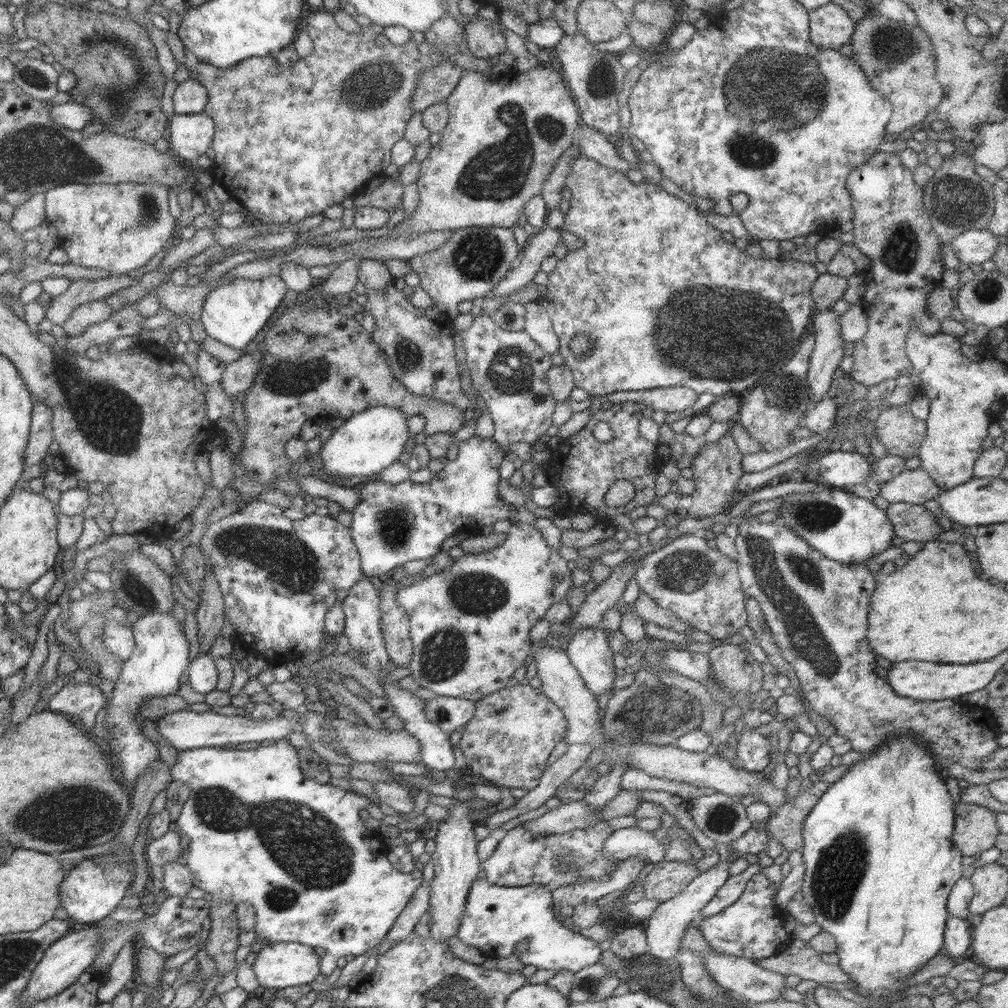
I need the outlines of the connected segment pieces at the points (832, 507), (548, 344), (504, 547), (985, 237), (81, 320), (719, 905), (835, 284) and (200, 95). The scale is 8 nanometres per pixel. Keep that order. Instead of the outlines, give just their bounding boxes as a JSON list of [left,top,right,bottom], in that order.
[[775,487,894,564],[524,301,558,356],[396,522,573,701],[949,229,998,268],[61,299,113,335],[700,863,761,918],[810,273,847,312],[172,79,208,114]]

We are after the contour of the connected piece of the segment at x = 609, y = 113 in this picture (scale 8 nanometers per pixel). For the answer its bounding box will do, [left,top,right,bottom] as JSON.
[554,33,626,137]

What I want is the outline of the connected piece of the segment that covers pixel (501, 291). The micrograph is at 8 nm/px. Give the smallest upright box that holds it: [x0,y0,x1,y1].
[483,225,562,298]

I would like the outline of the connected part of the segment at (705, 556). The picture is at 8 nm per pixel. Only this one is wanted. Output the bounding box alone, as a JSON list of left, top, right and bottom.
[633,533,747,639]

